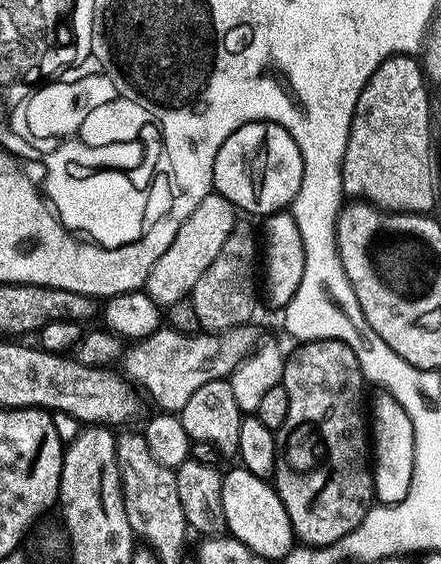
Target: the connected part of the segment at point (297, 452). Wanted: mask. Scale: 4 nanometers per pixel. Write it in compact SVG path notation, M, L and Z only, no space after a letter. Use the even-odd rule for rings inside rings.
M306 341L295 346L293 353L287 354L284 362L284 380L286 395L290 395L290 411L286 411L286 423L282 423L280 429L275 430L276 434L276 470L272 472L271 480L274 482L276 493L282 499L282 507L286 507L286 515L292 524L292 536L301 546L319 547L322 545L332 545L335 541L340 541L362 519L367 515L369 509L373 508L376 492L372 482L373 470L370 468L370 429L366 424L366 401L364 405L364 388L366 382L364 373L360 369L358 359L350 347L341 341Z

